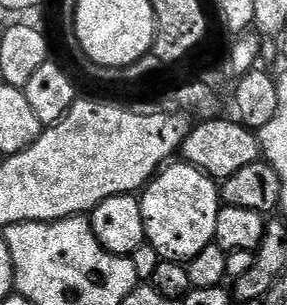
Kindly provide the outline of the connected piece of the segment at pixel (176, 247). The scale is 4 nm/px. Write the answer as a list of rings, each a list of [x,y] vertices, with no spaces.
[[[174,161],[163,166],[146,184],[140,195],[144,213],[144,233],[149,247],[156,249],[159,260],[186,263],[200,249],[214,242],[216,217],[224,206],[220,187],[200,168],[185,161]]]

